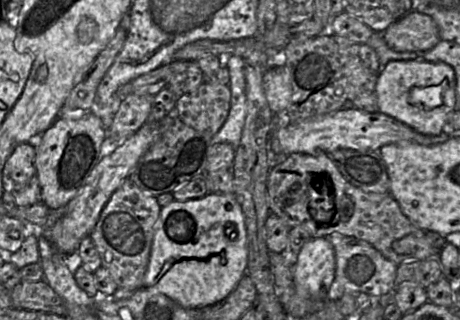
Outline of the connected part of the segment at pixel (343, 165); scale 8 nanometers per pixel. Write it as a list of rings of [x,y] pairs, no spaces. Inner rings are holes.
[[[338,149],[328,154],[343,177],[369,193],[389,193],[390,181],[379,151]]]

